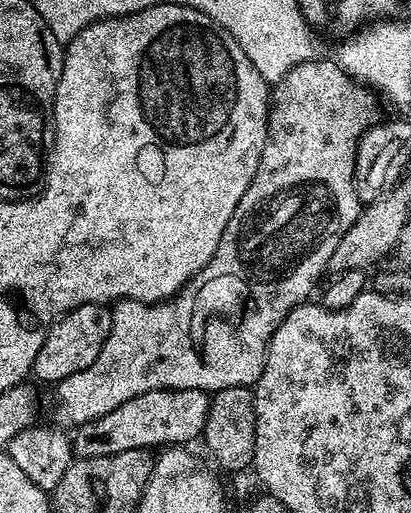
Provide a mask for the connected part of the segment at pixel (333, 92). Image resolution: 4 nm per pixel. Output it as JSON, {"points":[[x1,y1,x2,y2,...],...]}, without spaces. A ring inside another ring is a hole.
{"points":[[317,58,307,60,298,66,294,66,276,83,270,92,270,107,268,110,268,133,266,134,266,146,262,146,262,158,258,162,258,170,246,186,246,194,242,194,242,202,238,202,238,210,234,210,234,218,226,222,226,230,222,234,222,242,218,242,218,250,214,250,214,258,206,262,206,266,193,280,188,281,175,296,161,300,158,304,143,304,137,300,118,300,111,305,112,325,110,334,98,350,98,358,86,370,78,370,78,374,70,374,65,380,59,381,56,388,56,405,52,408,53,425,64,430,75,430,82,424,94,422,102,418,102,414,110,414,110,410,118,410,122,402,130,402,130,398,138,398,138,394,146,394,150,390,202,390,206,393,214,393,227,388,246,388,255,385,256,380,264,369,264,360,268,356,268,343,270,338,278,330,278,326,289,316,298,305,305,303,312,291,317,291,321,283,320,275,328,272,330,254,334,254,334,246,354,226,354,222,360,217,362,203,356,193,356,184,352,179,358,176,356,170,356,145,361,136,377,123,375,91,369,90,363,83,357,82,349,76,335,59,323,60]]}

